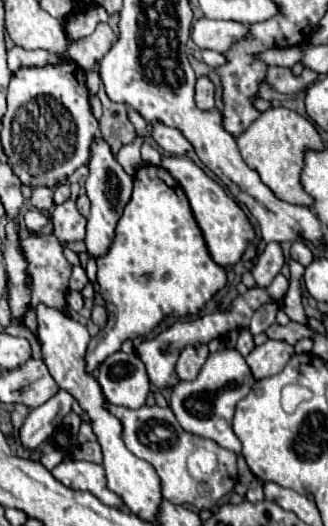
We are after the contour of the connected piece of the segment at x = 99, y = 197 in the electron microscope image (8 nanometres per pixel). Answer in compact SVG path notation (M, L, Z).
M95 140L91 146L91 160L89 160L89 176L85 182L87 196L91 200L91 214L87 218L87 252L91 258L103 258L107 250L111 248L111 238L115 236L115 222L123 216L123 206L131 200L131 190L133 190L133 176L129 176L121 164L115 160L111 154L109 146L103 140Z

